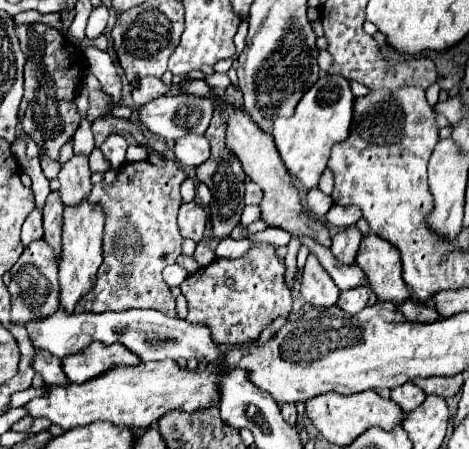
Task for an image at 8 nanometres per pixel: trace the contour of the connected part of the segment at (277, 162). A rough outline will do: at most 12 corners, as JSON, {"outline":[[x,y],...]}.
{"outline":[[225,107],[227,147],[263,189],[261,221],[331,247],[273,137]]}

